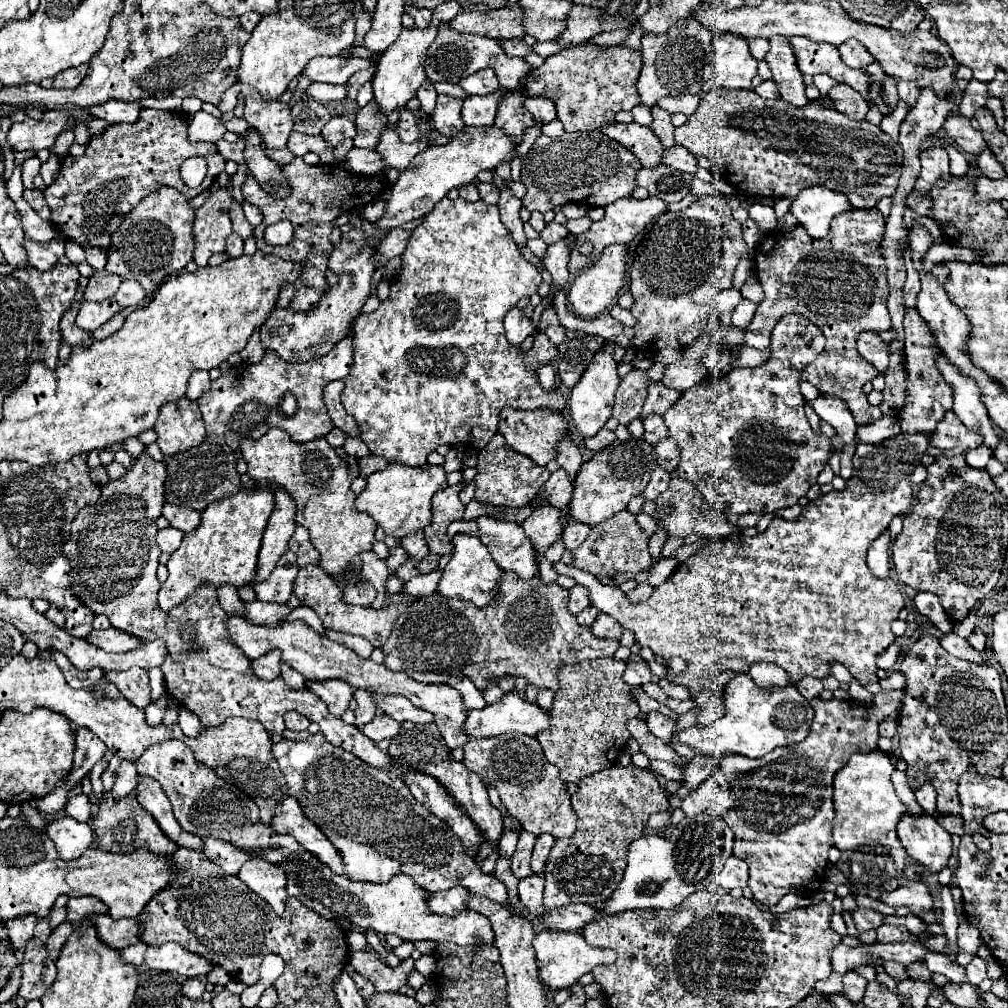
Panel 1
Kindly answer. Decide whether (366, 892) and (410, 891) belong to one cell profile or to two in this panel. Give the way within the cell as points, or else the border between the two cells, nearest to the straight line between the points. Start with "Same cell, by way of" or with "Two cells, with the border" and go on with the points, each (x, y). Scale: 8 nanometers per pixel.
Same cell, by way of (388, 900)

